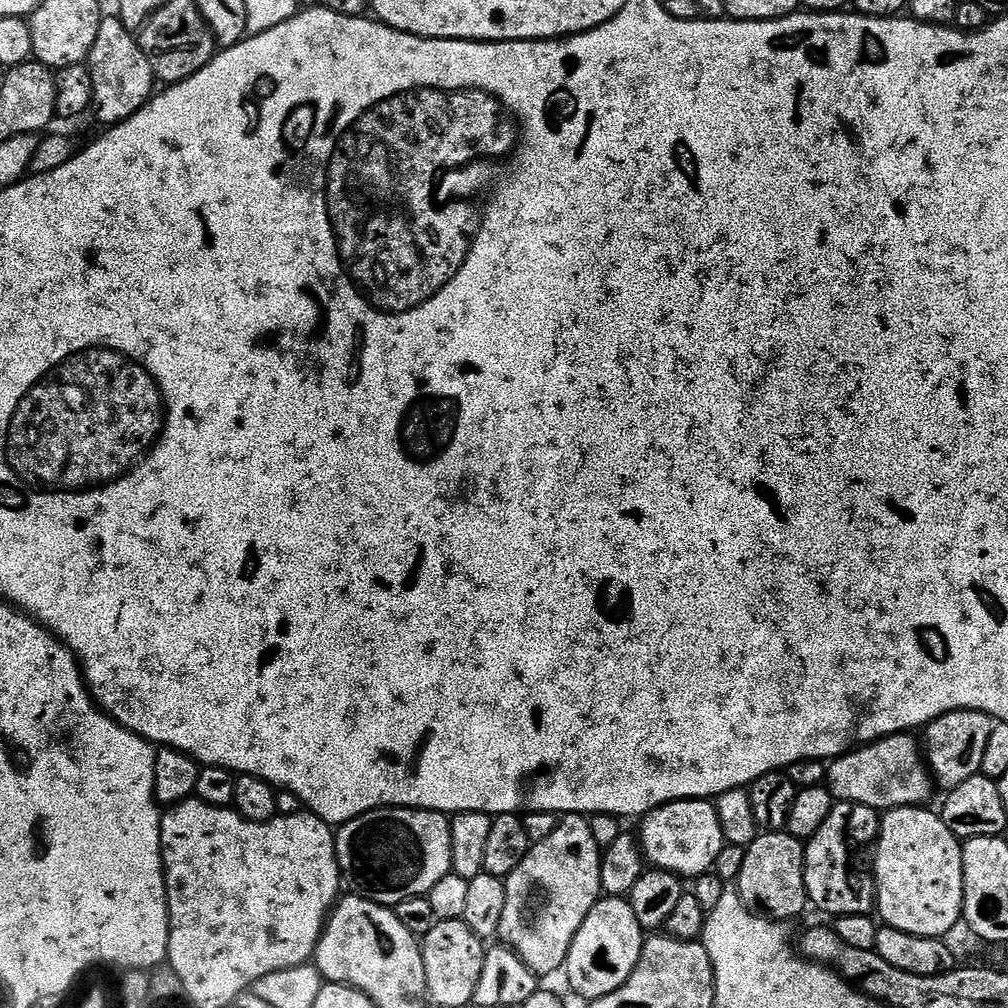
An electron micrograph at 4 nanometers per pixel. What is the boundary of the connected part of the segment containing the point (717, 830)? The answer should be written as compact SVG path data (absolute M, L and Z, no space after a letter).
M675 800L647 812L639 821L640 851L653 869L669 872L681 878L704 876L716 867L718 854L722 854L725 841L715 803L706 800Z

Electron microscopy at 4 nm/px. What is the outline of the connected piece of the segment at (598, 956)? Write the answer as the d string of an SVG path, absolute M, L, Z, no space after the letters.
M601 898L586 914L586 922L578 930L574 942L568 951L568 963L566 973L568 972L568 984L580 996L585 996L588 1002L602 998L606 994L614 994L630 978L634 966L638 966L638 958L644 949L646 939L645 929L640 927L638 918L634 918L634 910L627 899L624 898Z

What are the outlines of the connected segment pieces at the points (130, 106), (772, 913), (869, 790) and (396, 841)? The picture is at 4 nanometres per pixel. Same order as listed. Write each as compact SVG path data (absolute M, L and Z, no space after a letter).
M105 15L98 26L98 38L90 50L86 67L92 79L91 115L96 115L104 126L120 124L129 120L139 108L144 107L153 95L154 77L146 54L142 54L140 41L126 26L119 15Z
M760 832L751 845L744 848L744 861L740 876L734 887L740 893L744 907L756 916L765 916L768 920L792 922L795 916L809 907L804 873L805 841L794 838L787 832Z
M900 732L897 736L883 736L872 744L865 744L828 764L826 787L833 801L865 804L877 810L915 808L927 805L932 796L934 781L924 759L922 744L915 735Z
M376 808L339 825L336 832L336 853L340 874L345 885L353 893L365 896L385 906L394 906L411 896L428 896L432 887L438 885L452 871L450 858L451 819L443 812L430 812L427 808Z

